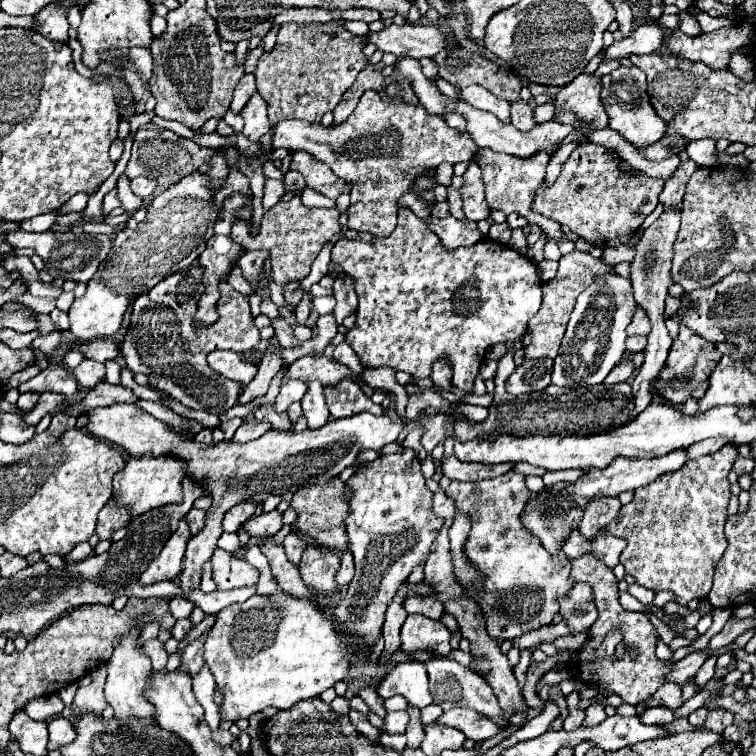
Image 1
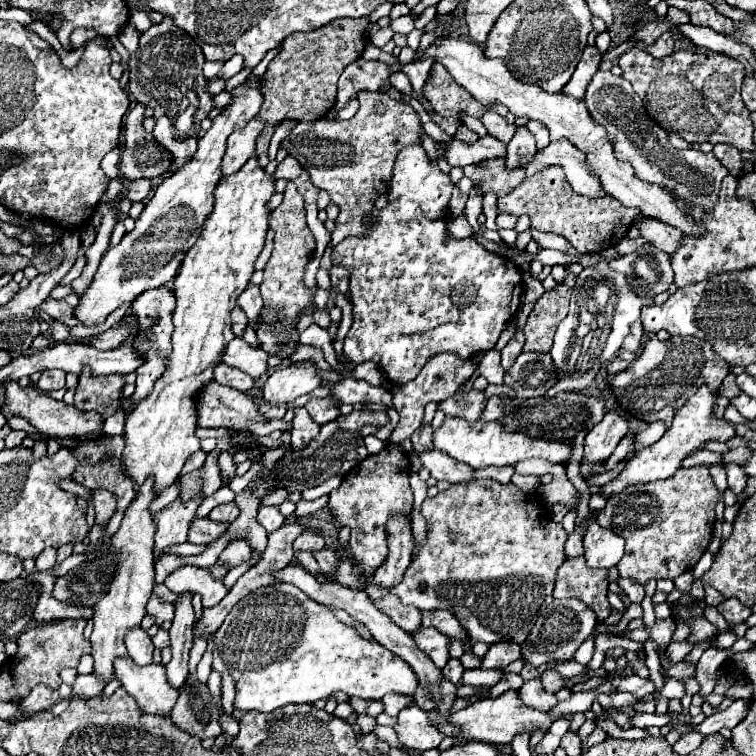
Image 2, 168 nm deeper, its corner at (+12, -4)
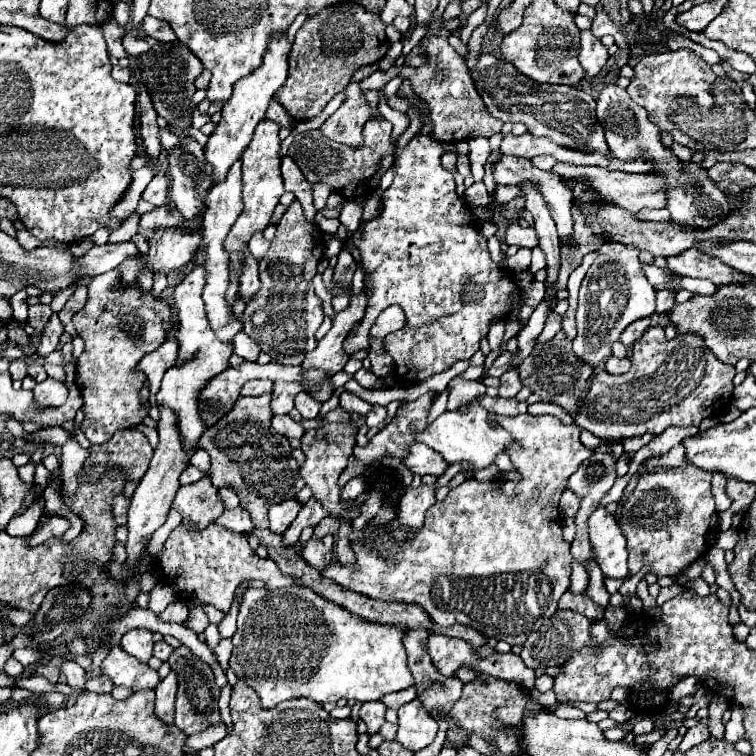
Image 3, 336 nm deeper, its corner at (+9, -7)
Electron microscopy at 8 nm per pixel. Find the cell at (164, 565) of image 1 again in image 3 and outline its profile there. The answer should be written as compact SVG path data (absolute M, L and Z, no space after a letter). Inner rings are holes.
M203 476L199 482L181 486L177 490L177 496L173 500L173 508L193 524L195 530L207 528L211 522L215 522L223 508L223 502L219 500L217 488L211 484L209 476Z

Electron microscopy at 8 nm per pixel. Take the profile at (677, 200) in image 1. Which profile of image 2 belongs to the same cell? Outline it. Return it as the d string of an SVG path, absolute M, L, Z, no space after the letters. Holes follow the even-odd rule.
M642 219L636 225L642 233L644 239L648 239L656 249L668 253L672 257L672 253L676 253L676 249L680 249L680 241L684 237L680 237L680 231L676 227L664 225L662 221L652 221L652 219Z

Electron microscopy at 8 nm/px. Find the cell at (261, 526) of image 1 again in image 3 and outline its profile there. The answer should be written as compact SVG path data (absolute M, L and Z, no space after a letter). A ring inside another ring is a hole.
M285 500L281 504L273 504L269 508L269 530L275 534L283 534L295 520L299 508L301 504L297 500Z

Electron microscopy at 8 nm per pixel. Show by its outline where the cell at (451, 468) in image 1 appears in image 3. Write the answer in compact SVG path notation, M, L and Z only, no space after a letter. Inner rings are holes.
M415 442L409 450L409 456L403 460L407 468L411 468L417 474L431 474L435 478L443 476L445 470L449 468L449 464L443 460L443 456L431 448L427 448L421 442Z

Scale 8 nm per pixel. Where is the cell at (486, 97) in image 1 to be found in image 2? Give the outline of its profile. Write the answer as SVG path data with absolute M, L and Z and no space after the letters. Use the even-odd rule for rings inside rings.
M490 111L484 113L482 123L484 123L484 127L488 129L488 135L496 137L496 139L502 141L504 145L508 145L508 141L512 139L512 133L516 133L516 125L506 123L504 117L500 117L500 115L496 115L496 113L490 113Z

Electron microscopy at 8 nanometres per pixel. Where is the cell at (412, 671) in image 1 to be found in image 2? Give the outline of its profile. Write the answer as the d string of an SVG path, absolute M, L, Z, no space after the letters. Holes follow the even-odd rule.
M272 583L266 589L256 589L242 597L216 631L214 645L212 667L218 673L228 671L232 675L236 681L234 707L244 711L274 711L286 703L316 703L334 691L344 691L350 697L382 699L386 693L414 695L418 687L416 675L406 661L380 643L364 639L354 627L340 623L328 607L318 605L288 583Z

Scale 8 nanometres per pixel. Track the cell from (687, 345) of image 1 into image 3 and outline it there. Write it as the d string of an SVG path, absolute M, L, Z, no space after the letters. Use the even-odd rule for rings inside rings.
M649 328L633 346L631 370L627 374L611 376L609 372L595 374L587 396L581 400L581 410L575 416L577 426L593 432L599 438L629 438L643 434L661 434L669 426L699 426L703 418L717 415L726 408L733 392L735 368L717 360L717 356L703 344L701 336L677 334L673 340L665 340L663 328Z

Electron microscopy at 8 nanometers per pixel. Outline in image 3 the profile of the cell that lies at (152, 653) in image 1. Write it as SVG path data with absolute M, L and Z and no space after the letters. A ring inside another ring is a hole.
M129 630L121 638L121 648L135 656L139 662L147 664L149 658L153 656L153 632L151 630Z

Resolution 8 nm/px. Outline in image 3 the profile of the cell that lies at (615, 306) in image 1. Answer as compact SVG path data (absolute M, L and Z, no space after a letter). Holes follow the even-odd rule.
M627 246L625 252L611 254L607 260L595 260L579 290L577 338L573 340L573 354L591 368L607 362L611 358L611 346L621 338L623 330L631 322L655 314L655 294L655 288L641 272L641 262L633 246Z

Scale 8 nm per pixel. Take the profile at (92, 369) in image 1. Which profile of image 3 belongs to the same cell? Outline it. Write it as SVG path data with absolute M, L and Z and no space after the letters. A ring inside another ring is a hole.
M47 378L45 382L39 382L39 384L33 388L33 394L35 394L35 400L37 400L41 406L61 406L61 404L67 400L67 394L69 394L69 392L67 392L65 382Z

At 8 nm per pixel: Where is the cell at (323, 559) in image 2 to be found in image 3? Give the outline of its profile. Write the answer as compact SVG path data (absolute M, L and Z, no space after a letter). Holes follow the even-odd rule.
M325 536L325 540L309 540L301 550L301 556L309 566L323 570L333 562L333 546L333 536Z

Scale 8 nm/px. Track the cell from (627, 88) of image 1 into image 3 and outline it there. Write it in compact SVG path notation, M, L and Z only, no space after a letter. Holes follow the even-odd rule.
M607 84L599 90L597 118L605 130L609 150L615 158L651 160L651 164L655 166L653 174L665 178L667 210L671 212L671 218L675 222L681 222L681 224L687 224L693 228L711 228L711 224L717 224L719 220L723 220L723 216L727 216L727 212L729 212L727 196L723 196L719 186L707 176L707 170L693 160L689 160L689 162L679 160L673 154L673 150L661 142L661 130L649 120L647 110L643 106L635 104L623 88L619 88L617 84Z

